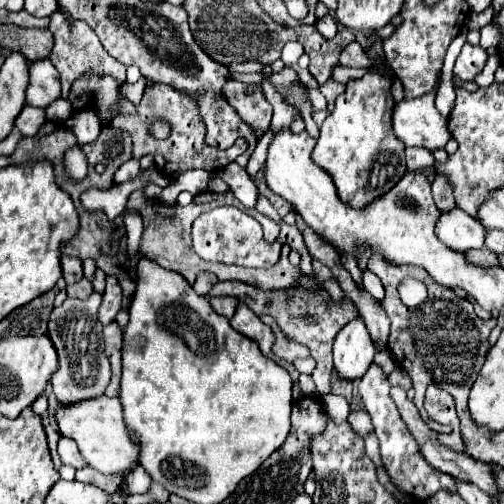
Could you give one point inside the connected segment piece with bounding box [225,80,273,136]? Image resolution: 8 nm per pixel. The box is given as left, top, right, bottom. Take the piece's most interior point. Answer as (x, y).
(253, 107)

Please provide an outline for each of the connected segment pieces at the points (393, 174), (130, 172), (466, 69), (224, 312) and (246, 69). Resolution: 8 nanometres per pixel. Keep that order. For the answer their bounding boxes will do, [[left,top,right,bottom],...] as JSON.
[[311,60,407,208],[113,160,141,182],[453,44,487,82],[209,298,239,318],[227,62,264,73]]

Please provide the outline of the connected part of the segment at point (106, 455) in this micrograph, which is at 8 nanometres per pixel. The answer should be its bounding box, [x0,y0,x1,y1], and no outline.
[57,398,139,474]

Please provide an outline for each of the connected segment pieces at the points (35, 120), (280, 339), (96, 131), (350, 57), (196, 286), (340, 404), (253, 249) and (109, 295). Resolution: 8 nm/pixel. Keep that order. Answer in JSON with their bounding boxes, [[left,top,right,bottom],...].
[[15,106,45,136],[261,315,309,360],[65,110,101,144],[339,42,371,68],[193,272,219,296],[321,394,350,424],[193,206,281,268],[99,276,123,326]]

